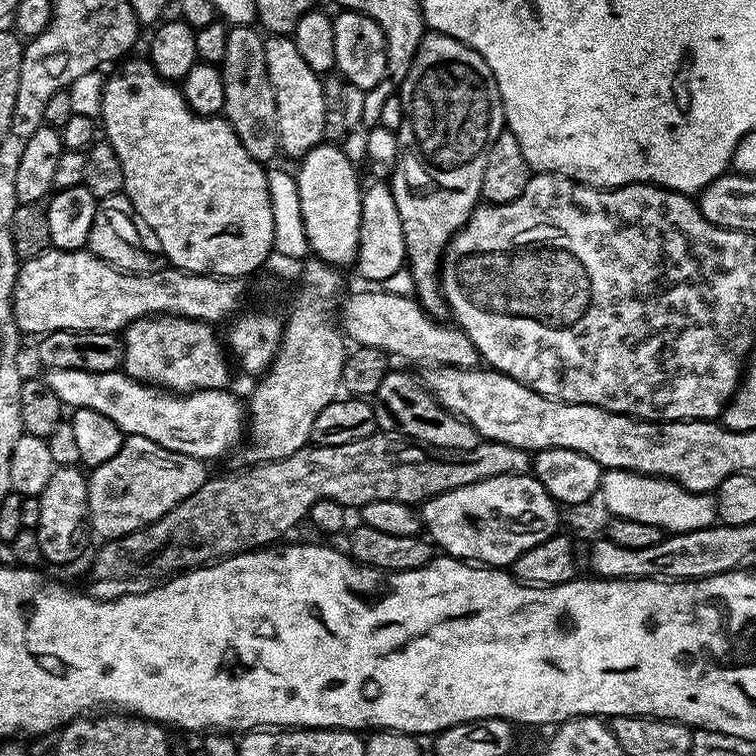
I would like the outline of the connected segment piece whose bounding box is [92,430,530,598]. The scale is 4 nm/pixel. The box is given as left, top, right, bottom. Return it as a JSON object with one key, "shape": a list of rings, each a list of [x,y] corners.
{"shape":[[[377,430],[370,438],[358,438],[358,442],[346,442],[342,446],[309,446],[290,454],[290,458],[266,460],[245,467],[245,472],[240,472],[237,476],[213,475],[202,487],[194,490],[190,498],[178,502],[178,506],[174,506],[152,524],[120,536],[117,540],[104,540],[92,560],[92,576],[96,579],[94,592],[100,598],[126,596],[130,592],[147,590],[177,572],[203,568],[225,556],[237,556],[239,552],[275,545],[281,538],[287,537],[284,535],[300,519],[303,521],[307,517],[314,502],[319,500],[333,500],[352,510],[383,500],[397,500],[403,504],[419,506],[431,496],[449,492],[458,486],[470,486],[474,482],[498,478],[502,474],[523,476],[529,468],[529,449],[493,440],[484,440],[474,446],[474,450],[428,448],[425,451],[411,439]]]}

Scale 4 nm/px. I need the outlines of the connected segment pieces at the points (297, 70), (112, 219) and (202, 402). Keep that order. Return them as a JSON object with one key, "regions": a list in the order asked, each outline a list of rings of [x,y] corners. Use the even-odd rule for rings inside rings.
{"regions":[[[[269,35],[264,42],[266,70],[274,86],[278,106],[278,138],[283,155],[302,158],[311,148],[324,140],[324,86],[321,77],[298,54],[298,46],[291,35]]],[[[123,194],[108,196],[97,203],[96,217],[86,248],[122,272],[155,272],[165,263],[162,242],[158,242],[158,234],[154,234],[154,230],[150,230],[146,222],[142,222],[130,198]]],[[[51,369],[47,373],[46,379],[50,390],[54,390],[54,394],[58,394],[58,398],[69,409],[75,410],[78,408],[89,408],[90,410],[98,410],[98,414],[106,414],[106,418],[110,418],[110,422],[117,424],[120,429],[130,436],[141,436],[142,438],[150,438],[150,442],[158,442],[158,446],[162,446],[166,450],[174,450],[178,454],[186,454],[193,456],[205,462],[216,460],[219,456],[224,456],[236,443],[240,440],[240,435],[245,435],[246,432],[246,408],[239,404],[234,397],[231,396],[231,391],[221,390],[219,388],[201,388],[198,392],[186,392],[183,394],[173,394],[168,390],[161,390],[159,387],[153,386],[148,382],[141,382],[134,380],[130,376],[125,376],[123,371],[117,370],[115,372],[87,372],[86,370],[58,370]]]]}

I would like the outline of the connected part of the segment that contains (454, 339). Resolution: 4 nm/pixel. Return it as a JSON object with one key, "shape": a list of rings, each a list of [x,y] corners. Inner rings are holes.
{"shape":[[[383,290],[356,292],[342,304],[339,305],[340,316],[338,308],[338,324],[353,345],[377,348],[393,357],[417,360],[423,366],[475,368],[481,363],[480,353],[459,327],[448,322],[437,322],[412,296],[399,296]]]}

